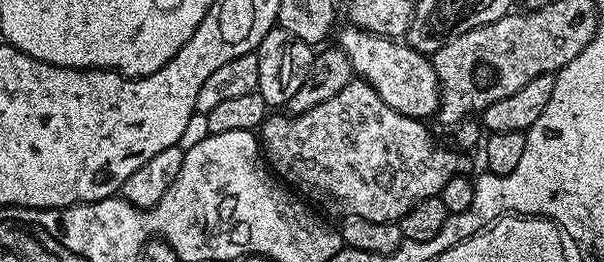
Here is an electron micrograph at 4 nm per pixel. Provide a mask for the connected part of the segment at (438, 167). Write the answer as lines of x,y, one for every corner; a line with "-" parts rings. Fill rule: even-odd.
352,79
333,95
333,99
317,103
317,107
309,111
286,116
268,116
261,126
261,149
265,160
283,181
295,177
295,183
299,183
294,188
297,190
303,185
298,192
320,210
326,205
331,205
327,213
339,209
336,218
356,217
373,219
373,223
398,223
413,206
421,203
421,199
438,197
449,179
460,176
459,153
454,148
438,145
422,120
393,111
393,107
389,107
389,103
385,103
385,99
381,99
381,95
362,79

